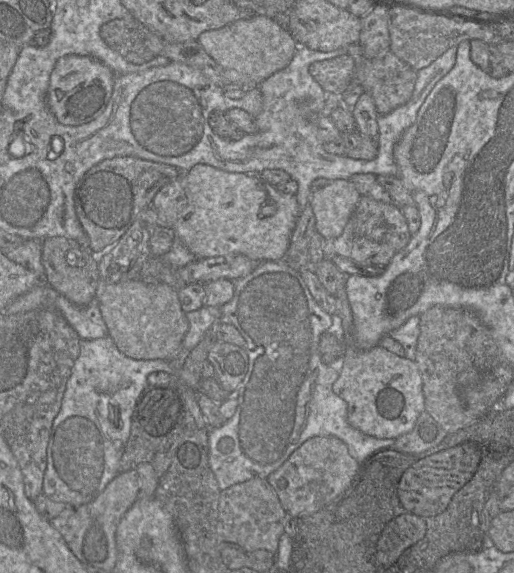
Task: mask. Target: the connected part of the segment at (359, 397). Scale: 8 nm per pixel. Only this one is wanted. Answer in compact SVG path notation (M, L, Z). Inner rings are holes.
M345 288L333 296L344 330L344 352L338 364L339 376L333 384L333 392L347 403L347 420L352 427L372 437L396 439L409 432L418 416L425 411L418 366L415 361L379 345L369 350L354 347L350 341L353 315Z

